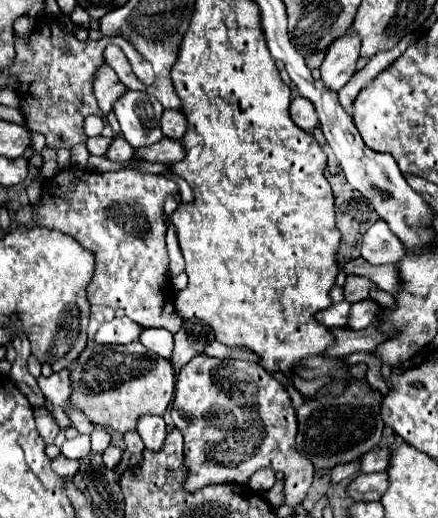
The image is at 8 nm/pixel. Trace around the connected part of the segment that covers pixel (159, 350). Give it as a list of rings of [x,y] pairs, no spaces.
[[[145,328],[143,334],[141,334],[141,338],[139,338],[139,342],[147,350],[159,354],[161,358],[169,358],[171,356],[173,341],[173,334],[169,334],[165,328]]]

